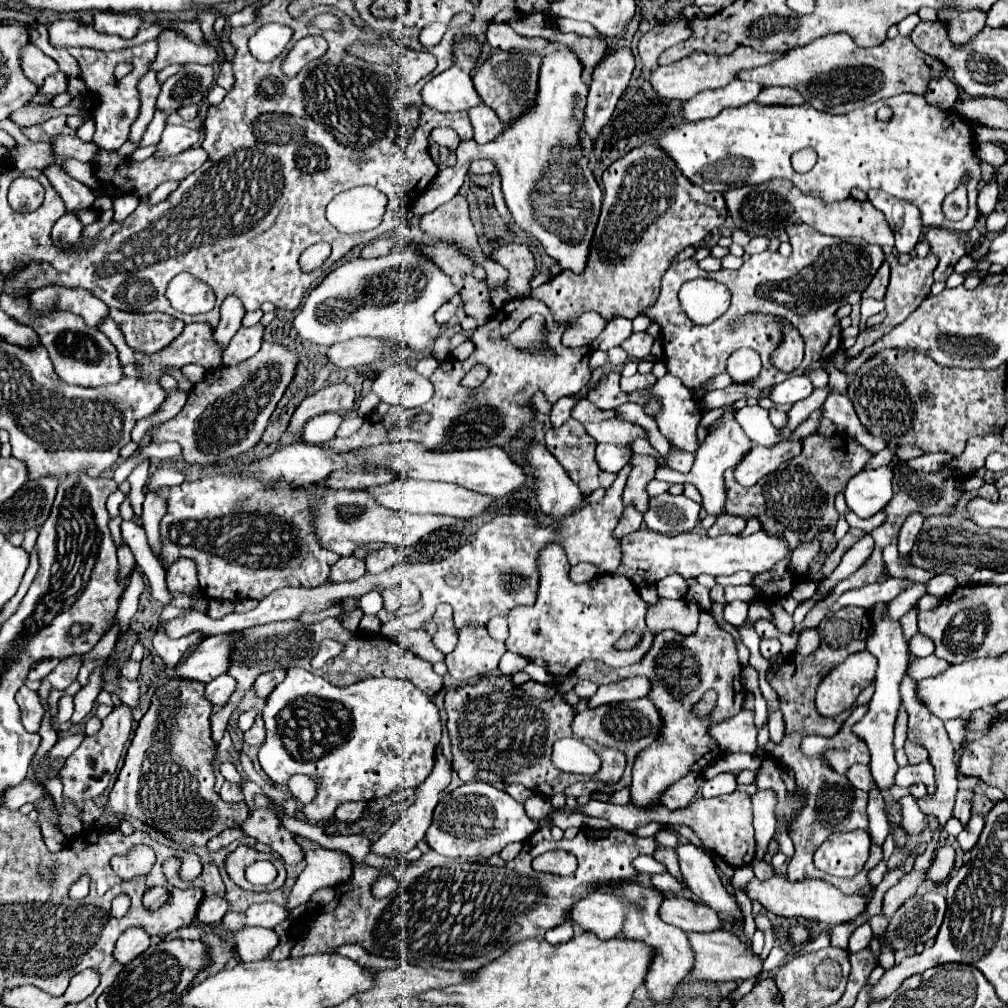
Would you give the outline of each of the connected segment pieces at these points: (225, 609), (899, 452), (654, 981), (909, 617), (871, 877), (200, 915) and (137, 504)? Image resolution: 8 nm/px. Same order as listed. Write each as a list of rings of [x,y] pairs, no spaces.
[[[210,601],[208,615],[210,615],[212,619],[220,619],[220,617],[228,615],[230,611],[234,611],[234,603],[230,603],[230,601]]]
[[[903,445],[900,447],[894,447],[895,457],[901,461],[908,461],[912,458],[919,457],[923,455],[923,451],[917,447]]]
[[[626,881],[622,887],[622,897],[636,901],[644,907],[642,913],[630,911],[624,923],[624,937],[628,939],[636,939],[636,941],[644,941],[650,947],[654,947],[654,961],[652,961],[652,969],[646,975],[646,989],[648,989],[648,999],[652,1003],[670,1003],[676,997],[676,987],[682,985],[682,981],[690,975],[692,971],[692,963],[694,963],[694,955],[692,955],[692,945],[688,945],[688,935],[684,931],[680,931],[678,927],[672,927],[668,923],[664,923],[660,919],[658,913],[658,901],[662,901],[662,893],[654,891],[652,887],[642,887],[636,881]]]
[[[910,609],[906,615],[902,615],[900,617],[900,627],[902,627],[902,631],[904,631],[904,637],[906,637],[906,643],[910,643],[910,639],[918,633],[918,627],[916,627],[916,609]]]
[[[882,859],[872,871],[868,871],[868,881],[876,887],[882,881],[882,877],[886,875],[886,869],[888,869],[888,863],[886,863],[886,859]]]
[[[206,897],[196,913],[196,919],[204,925],[214,925],[220,923],[224,913],[228,911],[228,903],[222,897]]]
[[[142,463],[140,467],[136,467],[130,475],[128,475],[128,483],[130,483],[130,503],[134,507],[134,513],[140,515],[142,513],[142,501],[144,501],[144,487],[148,481],[148,463]]]

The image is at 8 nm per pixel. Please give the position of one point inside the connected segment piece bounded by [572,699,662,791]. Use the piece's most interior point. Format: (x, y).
(630, 725)

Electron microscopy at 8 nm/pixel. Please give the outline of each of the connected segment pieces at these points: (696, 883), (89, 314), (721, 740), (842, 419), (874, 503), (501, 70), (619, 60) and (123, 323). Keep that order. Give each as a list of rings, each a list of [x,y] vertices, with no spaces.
[[[682,843],[676,847],[676,855],[682,877],[686,879],[692,893],[702,903],[708,903],[712,909],[716,909],[720,915],[730,915],[732,919],[738,919],[740,905],[724,889],[710,853],[692,843]]]
[[[40,287],[30,295],[30,303],[34,311],[44,311],[44,309],[66,309],[72,311],[80,317],[90,327],[98,327],[100,319],[108,315],[108,307],[100,303],[90,291],[80,291],[80,287]]]
[[[742,709],[732,719],[724,719],[720,723],[708,725],[708,733],[716,739],[722,753],[754,753],[754,751],[758,751],[758,727],[754,725],[754,711],[750,711],[750,709]]]
[[[834,391],[828,393],[824,405],[822,405],[822,415],[828,417],[830,421],[836,423],[838,427],[838,433],[846,433],[850,439],[858,441],[860,445],[864,445],[868,451],[872,453],[878,453],[886,447],[886,443],[878,437],[872,437],[864,427],[862,423],[858,421],[856,417],[856,411],[852,407],[852,401],[846,397],[846,395],[838,395]]]
[[[892,467],[856,473],[846,485],[848,509],[858,517],[872,517],[892,499]]]
[[[502,51],[490,55],[474,73],[474,87],[490,109],[496,111],[500,121],[506,125],[520,113],[524,113],[534,97],[536,97],[536,81],[538,81],[538,69],[540,69],[542,57],[538,53],[522,53],[522,51]]]
[[[626,47],[610,51],[592,73],[592,85],[586,103],[586,131],[596,143],[602,129],[610,121],[614,107],[628,87],[634,71],[634,55]]]
[[[110,307],[110,317],[118,323],[118,327],[126,335],[126,343],[134,349],[135,352],[151,354],[170,345],[184,329],[184,321],[174,319],[166,313],[128,313],[128,311],[112,311]]]

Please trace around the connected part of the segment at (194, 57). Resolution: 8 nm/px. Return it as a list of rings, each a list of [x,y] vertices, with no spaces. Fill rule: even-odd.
[[[162,31],[160,33],[160,45],[158,55],[152,61],[152,71],[162,71],[166,65],[180,65],[180,63],[214,63],[218,57],[218,49],[212,45],[194,45],[188,39],[180,37],[176,31]]]

